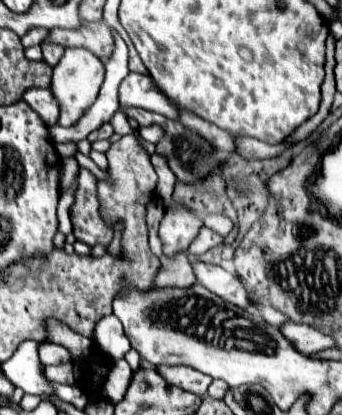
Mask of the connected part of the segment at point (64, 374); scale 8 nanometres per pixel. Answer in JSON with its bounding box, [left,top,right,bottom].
[44,362,74,384]

